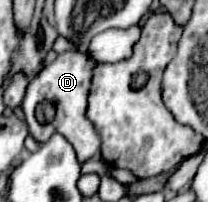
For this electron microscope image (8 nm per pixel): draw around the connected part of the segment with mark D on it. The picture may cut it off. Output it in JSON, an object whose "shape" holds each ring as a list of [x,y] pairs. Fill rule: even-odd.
{"shape":[[[68,50],[58,54],[50,64],[46,64],[28,84],[26,96],[22,100],[22,112],[30,128],[30,136],[42,144],[46,142],[54,132],[64,134],[64,138],[74,146],[78,154],[78,162],[90,160],[98,150],[100,150],[100,138],[92,126],[92,122],[86,118],[86,100],[88,100],[88,90],[90,90],[90,80],[92,80],[92,68],[94,60],[86,54],[80,54],[78,50]],[[50,100],[56,106],[56,114],[52,122],[40,124],[36,120],[35,110],[38,102]]]}

